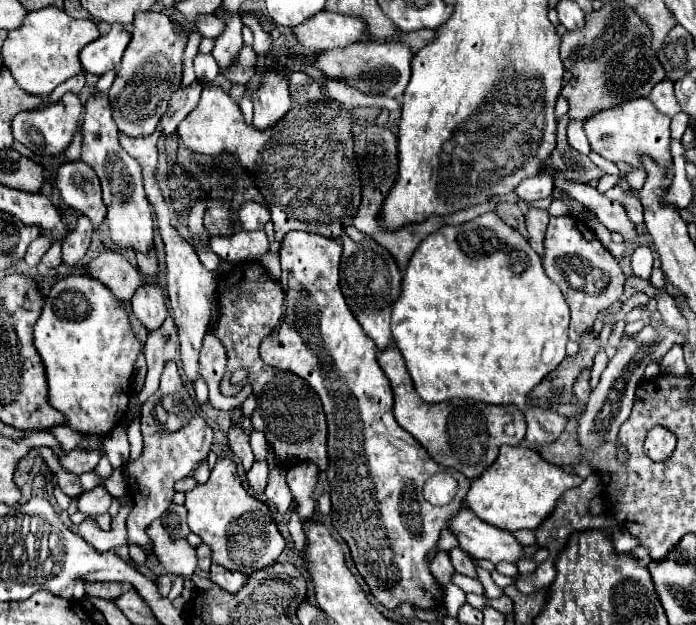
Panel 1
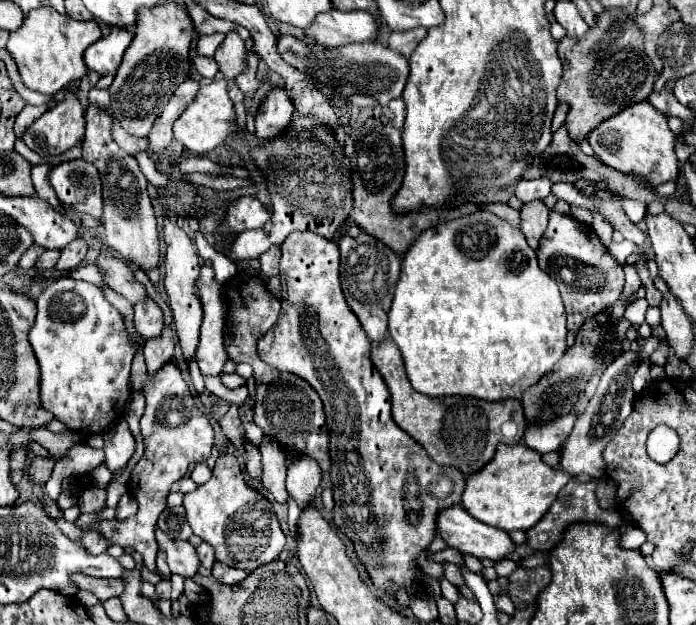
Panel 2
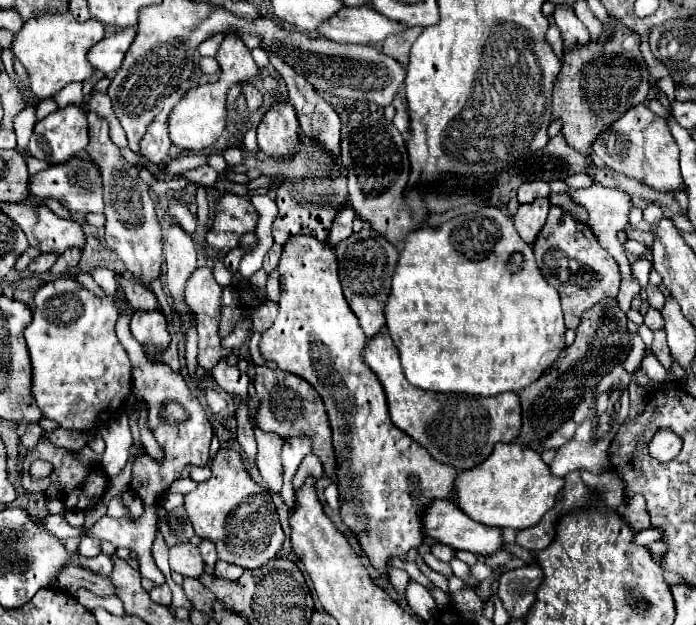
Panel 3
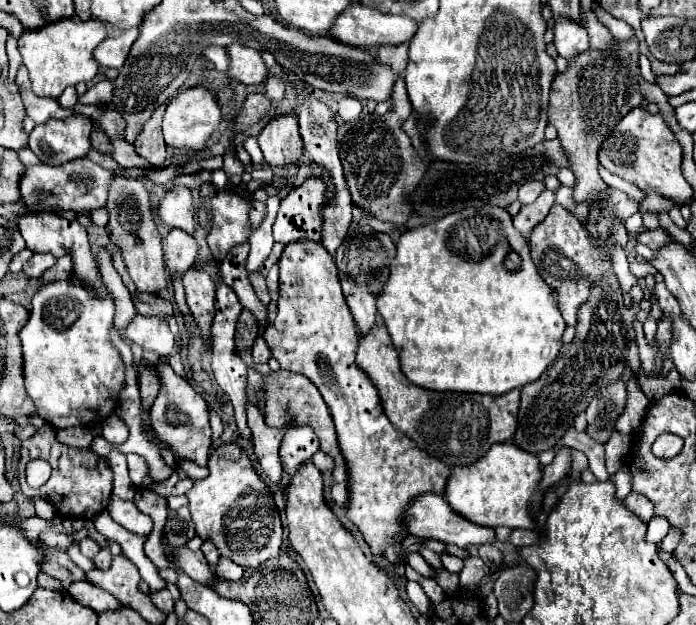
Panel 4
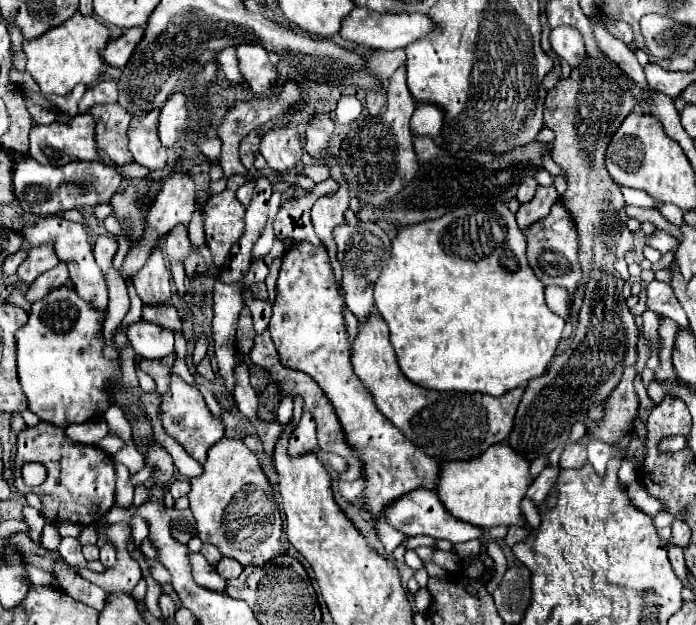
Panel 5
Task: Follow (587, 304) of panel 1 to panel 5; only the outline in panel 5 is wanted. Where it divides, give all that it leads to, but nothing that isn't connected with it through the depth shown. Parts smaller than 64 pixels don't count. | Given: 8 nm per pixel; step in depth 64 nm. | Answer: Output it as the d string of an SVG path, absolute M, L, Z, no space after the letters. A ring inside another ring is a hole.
M556 202L546 218L540 222L532 224L532 228L526 230L526 240L528 240L528 262L532 264L532 270L536 276L546 284L556 284L560 288L566 288L570 298L582 284L582 272L580 272L580 262L578 262L578 230L572 220L572 216L562 208L560 202Z

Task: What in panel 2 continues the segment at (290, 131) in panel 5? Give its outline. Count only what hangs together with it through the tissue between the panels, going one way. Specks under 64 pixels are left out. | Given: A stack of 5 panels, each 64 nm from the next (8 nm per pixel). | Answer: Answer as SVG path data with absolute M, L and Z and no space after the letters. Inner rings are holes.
M274 86L256 112L256 136L258 138L274 138L288 130L288 124L294 114L294 104L288 98L284 88Z

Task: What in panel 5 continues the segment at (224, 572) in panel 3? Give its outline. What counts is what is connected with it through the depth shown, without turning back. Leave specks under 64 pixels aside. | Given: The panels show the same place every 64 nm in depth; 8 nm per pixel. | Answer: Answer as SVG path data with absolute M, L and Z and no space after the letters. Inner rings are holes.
M222 558L218 564L216 564L216 572L222 576L222 578L226 578L226 580L230 580L230 578L238 578L240 574L242 574L242 566L236 562L236 560L232 560L232 558Z

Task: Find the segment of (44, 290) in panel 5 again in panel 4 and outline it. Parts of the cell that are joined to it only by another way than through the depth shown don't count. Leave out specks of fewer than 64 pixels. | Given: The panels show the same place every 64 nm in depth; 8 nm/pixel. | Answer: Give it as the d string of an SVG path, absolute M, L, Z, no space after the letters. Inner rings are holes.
M62 256L56 260L56 264L42 274L42 282L52 282L52 280L66 280L66 278L72 278L72 272L74 272L74 262L72 262L72 256Z

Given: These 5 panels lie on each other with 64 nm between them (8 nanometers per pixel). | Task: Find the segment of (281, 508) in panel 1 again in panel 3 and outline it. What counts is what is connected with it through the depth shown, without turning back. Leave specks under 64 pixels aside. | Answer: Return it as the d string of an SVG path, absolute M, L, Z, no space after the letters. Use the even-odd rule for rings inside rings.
M252 420L254 424L254 434L256 434L256 442L258 442L258 456L256 456L256 466L260 470L262 480L266 482L266 488L274 494L282 492L282 460L280 460L280 450L284 440L280 440L280 436L270 434L270 432L260 432L256 428L256 420Z

